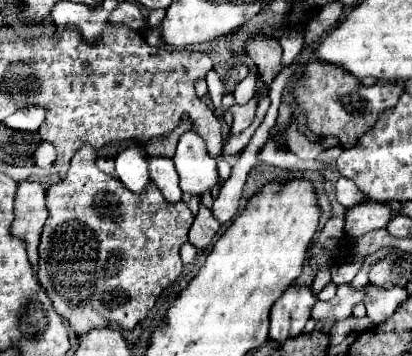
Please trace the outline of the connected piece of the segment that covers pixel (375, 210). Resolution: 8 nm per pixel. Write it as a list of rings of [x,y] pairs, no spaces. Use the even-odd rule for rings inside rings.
[[[366,201],[364,205],[358,205],[346,213],[346,235],[348,237],[362,237],[368,231],[386,227],[392,219],[392,209],[388,203],[374,203]]]

